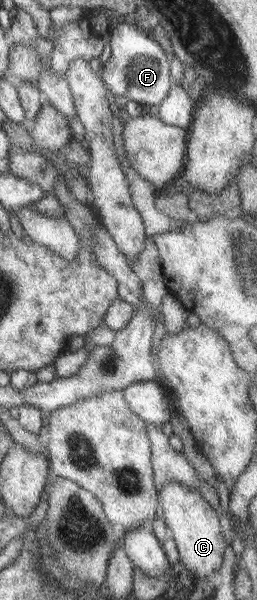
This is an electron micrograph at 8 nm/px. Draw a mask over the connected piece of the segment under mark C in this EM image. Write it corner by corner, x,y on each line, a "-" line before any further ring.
167,482
158,491
160,517
173,534
180,563
191,571
196,579
217,579
220,567
224,562
226,540
222,533
218,513
208,505
200,491
184,487
177,482

